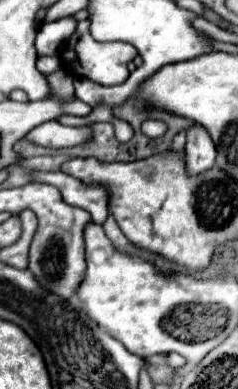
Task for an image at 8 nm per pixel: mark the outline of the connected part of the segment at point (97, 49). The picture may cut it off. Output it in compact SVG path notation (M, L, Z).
M89 20L79 21L75 32L67 41L67 48L61 54L65 70L73 76L83 76L83 78L89 78L97 84L107 84L107 86L123 84L129 76L127 64L137 56L135 46L125 44L125 42L97 42L91 36L89 25Z

